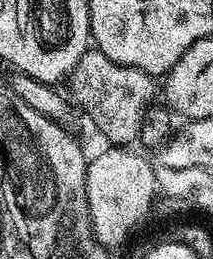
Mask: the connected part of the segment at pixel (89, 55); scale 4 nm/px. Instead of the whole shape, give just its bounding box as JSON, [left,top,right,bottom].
[68,48,156,148]

